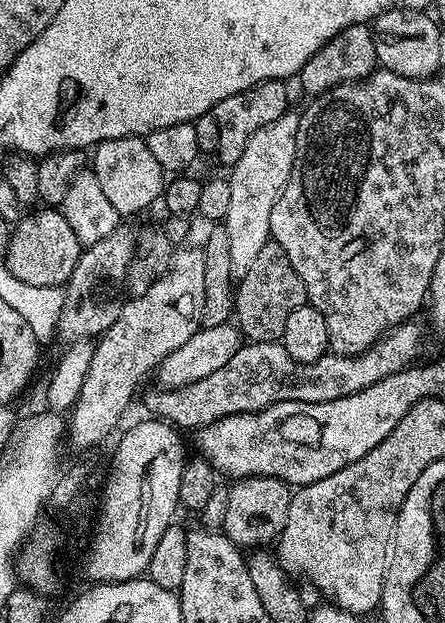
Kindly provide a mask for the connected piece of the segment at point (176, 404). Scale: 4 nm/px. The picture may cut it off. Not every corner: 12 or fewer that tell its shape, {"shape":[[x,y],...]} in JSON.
{"shape":[[422,321],[360,354],[298,362],[247,342],[205,380],[155,388],[148,415],[184,431],[278,402],[353,396],[406,370]]}

